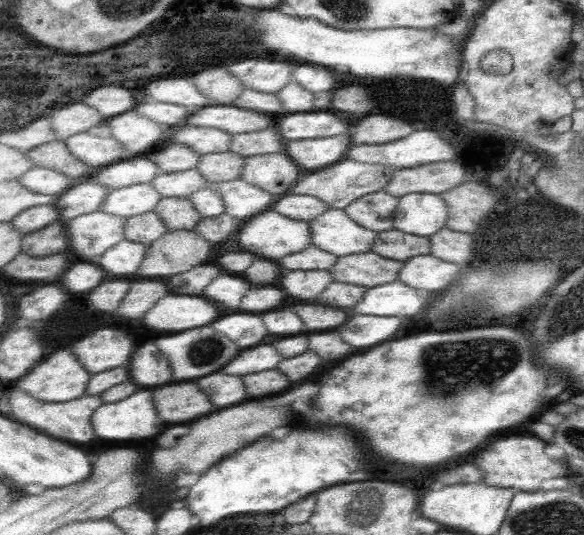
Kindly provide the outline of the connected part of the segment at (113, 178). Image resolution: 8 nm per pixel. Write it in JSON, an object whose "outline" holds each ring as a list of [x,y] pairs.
{"outline":[[[130,159],[122,160],[102,167],[94,179],[100,183],[107,191],[129,187],[138,183],[149,183],[159,174],[154,160],[150,159]]]}

